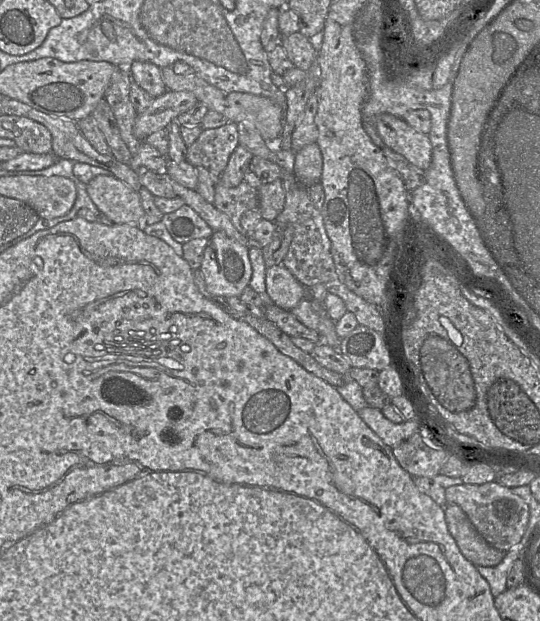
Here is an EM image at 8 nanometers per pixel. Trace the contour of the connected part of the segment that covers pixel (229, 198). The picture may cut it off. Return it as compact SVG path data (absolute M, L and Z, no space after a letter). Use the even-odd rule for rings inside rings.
M220 181L215 188L213 204L229 217L240 233L251 236L243 229L241 217L246 211L259 209L259 189L253 188L246 181L236 187L226 187Z

